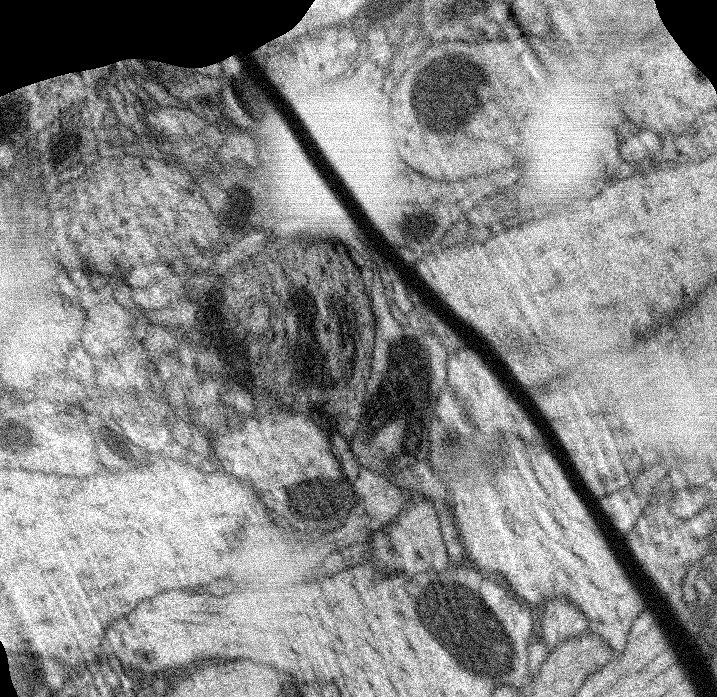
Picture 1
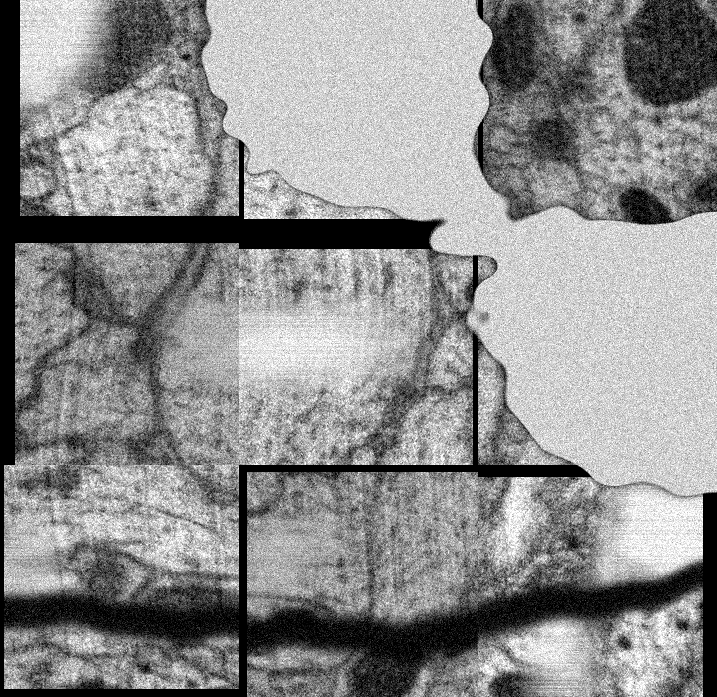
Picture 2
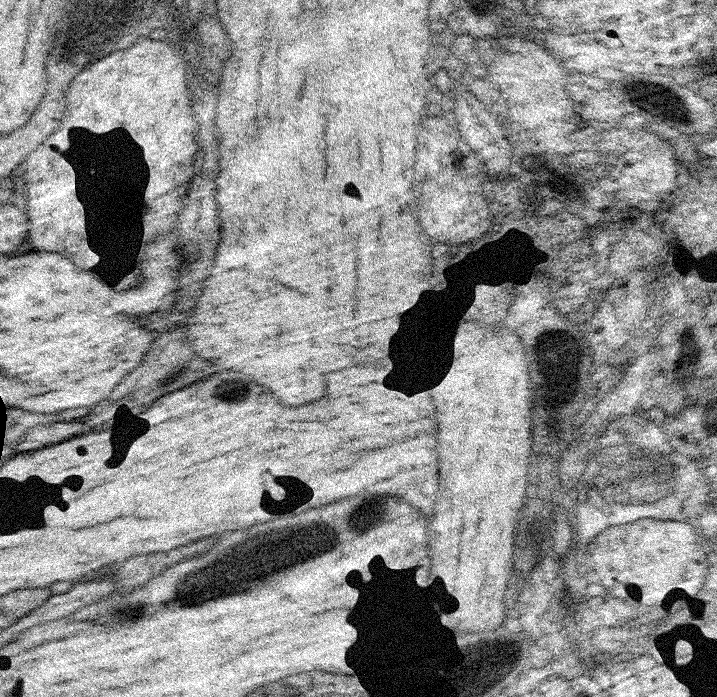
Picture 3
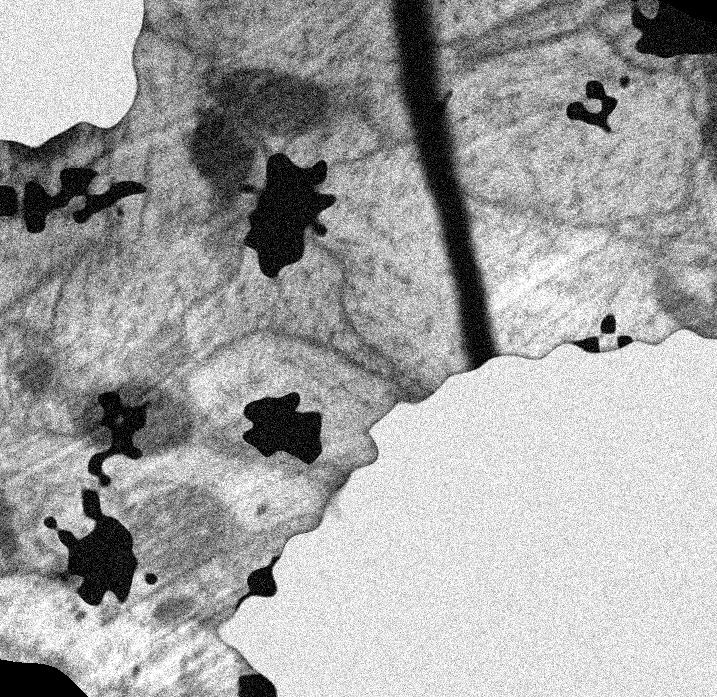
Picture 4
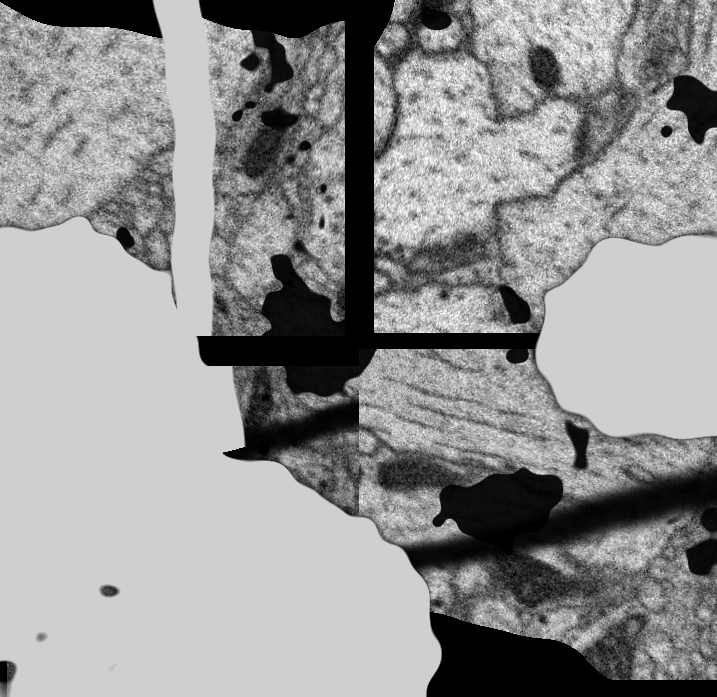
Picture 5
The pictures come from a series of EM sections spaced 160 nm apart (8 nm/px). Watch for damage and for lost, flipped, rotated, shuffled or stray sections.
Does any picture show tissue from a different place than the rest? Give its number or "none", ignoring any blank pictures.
none

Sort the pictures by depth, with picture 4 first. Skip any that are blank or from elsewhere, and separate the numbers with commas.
4, 2, 3, 5, 1

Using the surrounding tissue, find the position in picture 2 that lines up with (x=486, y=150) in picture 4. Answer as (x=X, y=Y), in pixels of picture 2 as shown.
(x=155, y=261)

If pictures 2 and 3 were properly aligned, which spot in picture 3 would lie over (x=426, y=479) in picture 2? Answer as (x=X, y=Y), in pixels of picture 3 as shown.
(x=472, y=373)

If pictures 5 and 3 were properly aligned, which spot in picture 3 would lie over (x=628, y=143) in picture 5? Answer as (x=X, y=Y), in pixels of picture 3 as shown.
(x=245, y=182)

